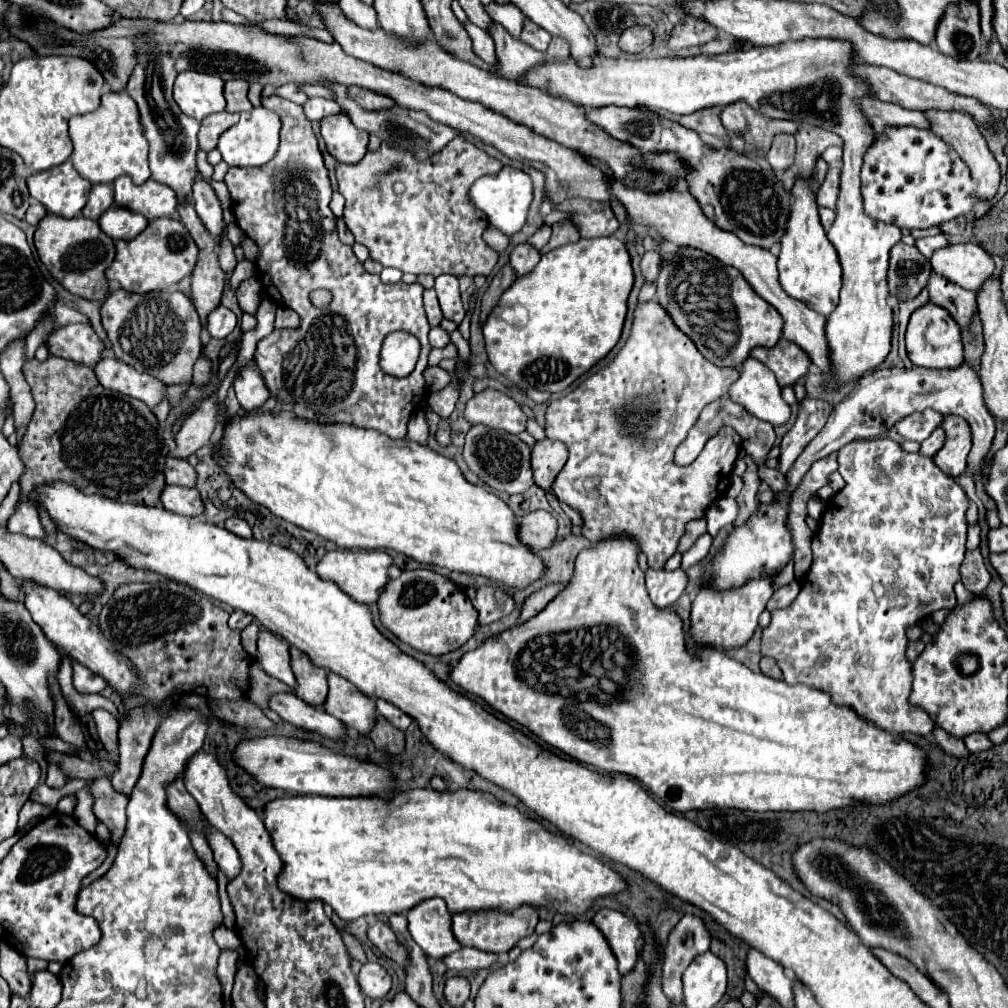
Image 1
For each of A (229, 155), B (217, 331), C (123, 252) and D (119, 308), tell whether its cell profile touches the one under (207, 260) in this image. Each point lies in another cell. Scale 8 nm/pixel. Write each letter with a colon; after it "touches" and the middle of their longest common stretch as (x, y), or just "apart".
A: apart
B: touches (206, 321)
C: touches (193, 241)
D: touches (198, 318)

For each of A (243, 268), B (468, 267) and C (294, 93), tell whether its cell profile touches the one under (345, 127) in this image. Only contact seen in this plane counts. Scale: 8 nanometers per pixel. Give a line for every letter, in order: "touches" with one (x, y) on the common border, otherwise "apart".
A: apart
B: touches (352, 163)
C: apart

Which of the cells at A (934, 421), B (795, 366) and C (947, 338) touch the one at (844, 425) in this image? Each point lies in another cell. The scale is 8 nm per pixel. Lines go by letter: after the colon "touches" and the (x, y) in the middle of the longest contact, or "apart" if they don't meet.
A: touches (919, 411)
B: apart
C: touches (938, 368)

